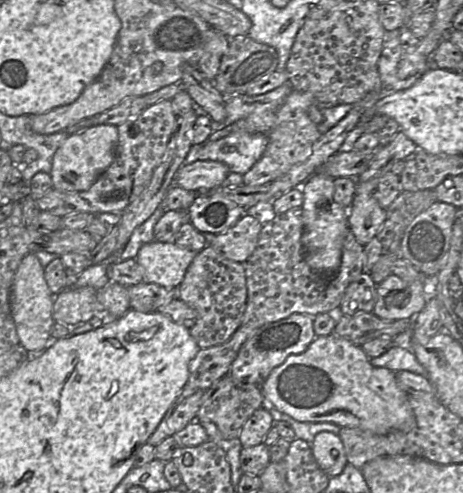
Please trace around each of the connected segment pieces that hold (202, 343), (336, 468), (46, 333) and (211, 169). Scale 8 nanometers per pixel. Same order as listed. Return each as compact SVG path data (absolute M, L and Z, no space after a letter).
M207 245L198 252L176 289L178 299L193 307L198 318L190 334L200 349L223 344L239 328L247 302L244 264L227 259Z
M319 432L311 443L311 449L318 466L329 477L339 475L347 464L343 442L338 434Z
M29 252L20 262L11 287L10 303L19 344L30 354L44 351L51 342L51 329L55 321L52 317L53 297L44 278L44 268L33 252Z
M197 160L183 164L176 172L173 183L186 190L212 190L220 187L229 173L229 167L223 162Z

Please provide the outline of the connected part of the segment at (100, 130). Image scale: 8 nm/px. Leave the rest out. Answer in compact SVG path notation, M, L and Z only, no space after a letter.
M96 125L70 135L53 157L50 172L53 187L66 192L88 190L114 161L117 143L118 127L116 125Z

